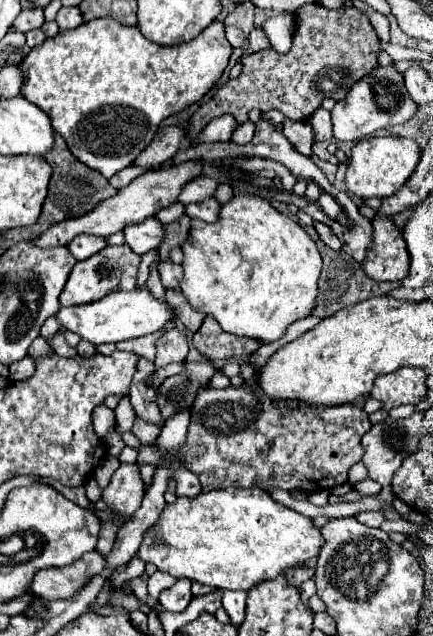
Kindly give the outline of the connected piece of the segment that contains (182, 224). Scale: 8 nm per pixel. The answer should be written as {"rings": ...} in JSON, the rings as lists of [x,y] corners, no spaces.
{"rings":[[[182,215],[178,221],[166,225],[166,239],[160,243],[160,253],[168,253],[172,247],[180,247],[190,231],[190,217]]]}

